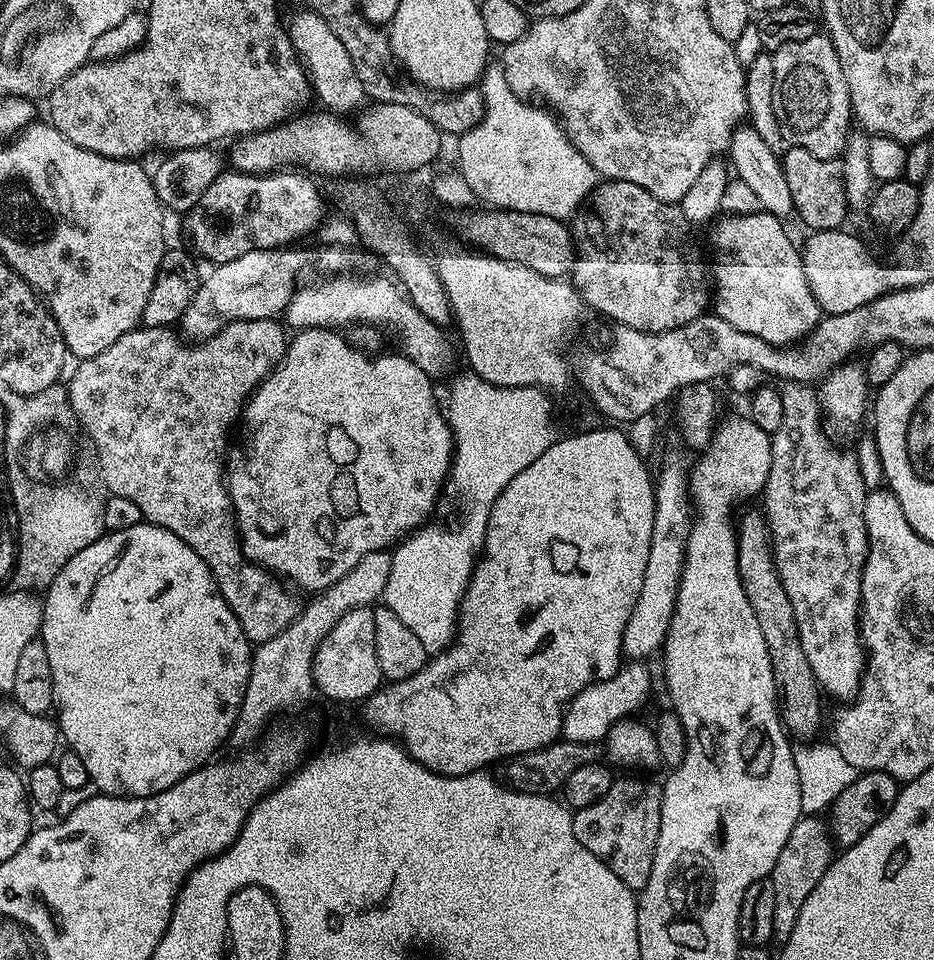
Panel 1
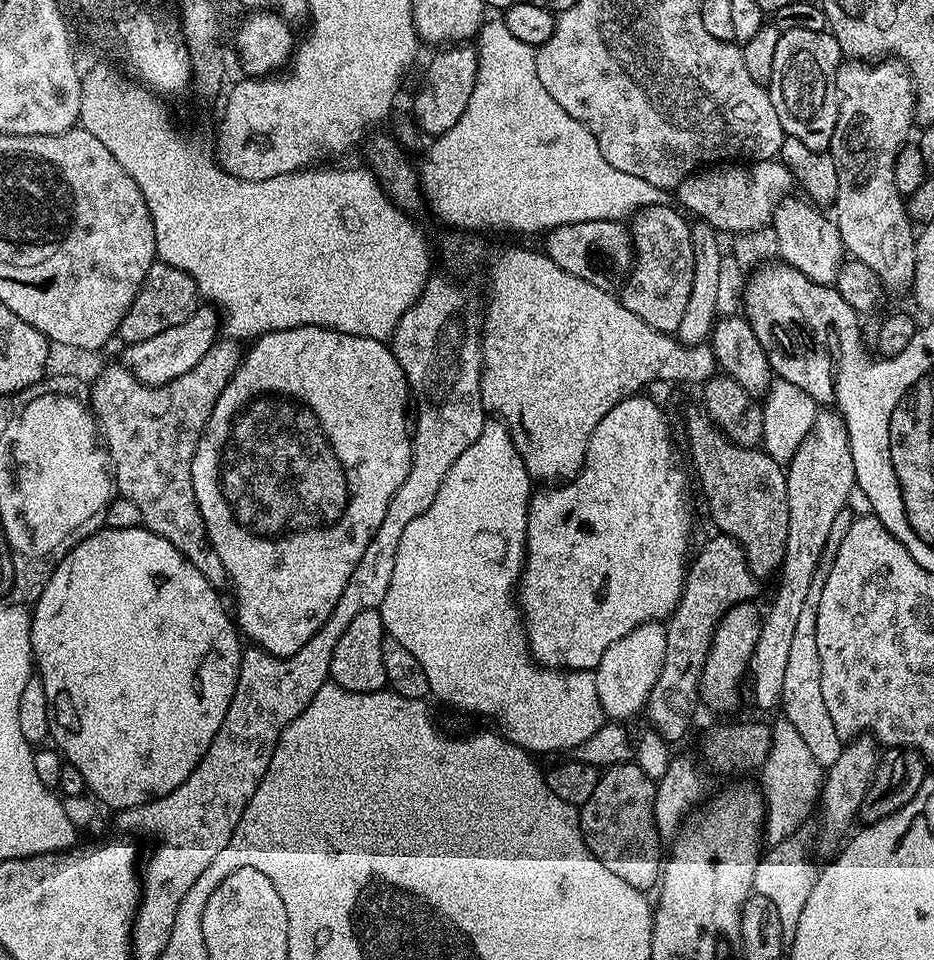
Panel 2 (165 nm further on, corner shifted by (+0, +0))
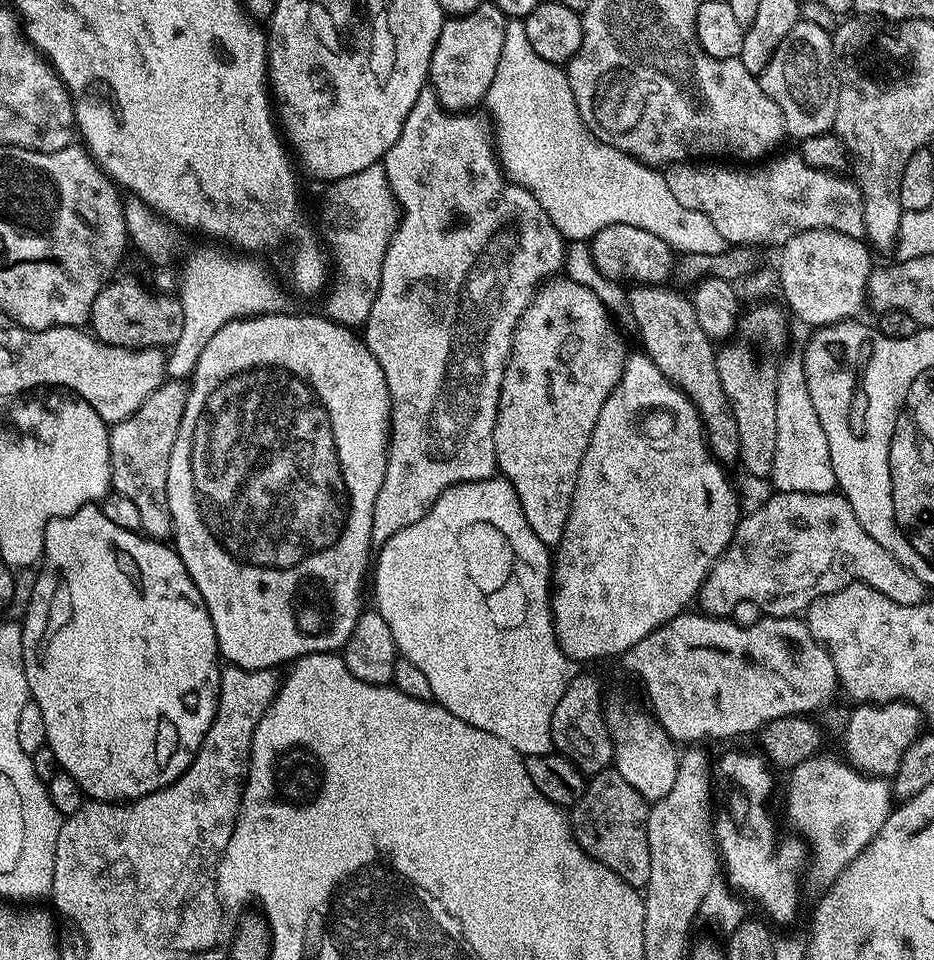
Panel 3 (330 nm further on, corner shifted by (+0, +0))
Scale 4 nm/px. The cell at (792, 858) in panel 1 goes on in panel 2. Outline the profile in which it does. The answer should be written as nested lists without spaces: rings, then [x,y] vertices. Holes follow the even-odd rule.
[[[861,734],[845,743],[838,760],[826,768],[818,803],[818,816],[820,814],[820,820],[824,823],[824,833],[820,836],[822,843],[832,844],[840,839],[843,841],[844,831],[851,826],[852,819],[857,819],[860,803],[874,784],[872,779],[876,776],[876,748],[877,741],[871,735]]]

